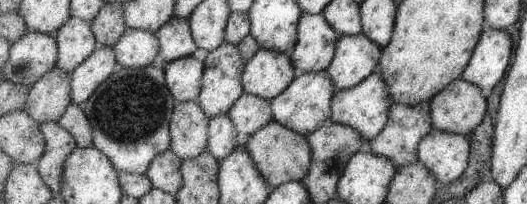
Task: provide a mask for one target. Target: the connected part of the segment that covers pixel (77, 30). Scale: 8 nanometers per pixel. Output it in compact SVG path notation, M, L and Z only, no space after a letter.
M72 17L54 34L59 42L58 67L73 73L89 56L99 48L92 25L88 21Z

